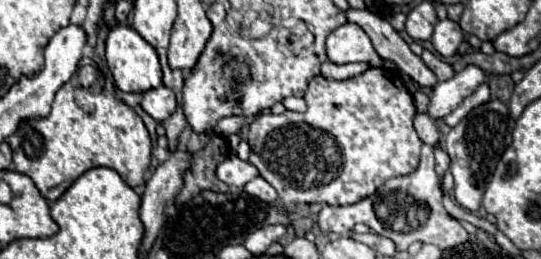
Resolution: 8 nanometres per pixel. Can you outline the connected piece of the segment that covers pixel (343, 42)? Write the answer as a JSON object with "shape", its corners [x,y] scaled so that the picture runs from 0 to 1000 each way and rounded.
{"shape":[[[638,85],[616,116],[604,147],[604,216],[619,247],[678,239],[686,255],[704,255],[708,232],[693,208],[682,139],[656,93]]]}

